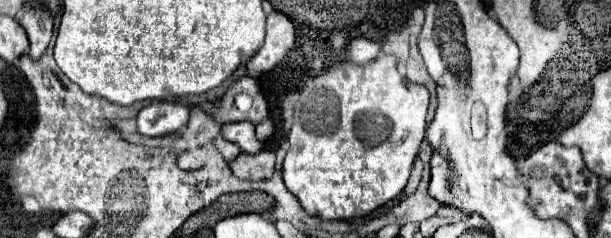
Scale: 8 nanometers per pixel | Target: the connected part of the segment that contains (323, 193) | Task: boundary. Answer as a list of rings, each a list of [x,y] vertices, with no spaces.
[[[380,56],[376,60],[372,60],[366,66],[356,66],[350,62],[342,62],[336,68],[326,70],[324,74],[308,80],[302,90],[300,90],[300,102],[298,108],[294,112],[294,124],[292,130],[288,134],[290,140],[290,150],[284,156],[282,162],[282,174],[284,174],[284,184],[286,188],[298,198],[300,206],[310,214],[310,216],[318,216],[324,220],[348,220],[348,218],[360,218],[360,216],[368,216],[370,212],[374,212],[376,208],[384,206],[386,202],[394,200],[398,194],[402,194],[402,190],[406,188],[408,176],[410,176],[410,168],[412,162],[420,150],[420,142],[424,138],[426,132],[426,112],[428,112],[428,102],[430,102],[430,94],[424,86],[418,84],[410,84],[406,82],[406,78],[396,70],[396,60],[394,56]]]

